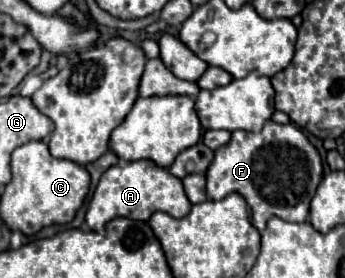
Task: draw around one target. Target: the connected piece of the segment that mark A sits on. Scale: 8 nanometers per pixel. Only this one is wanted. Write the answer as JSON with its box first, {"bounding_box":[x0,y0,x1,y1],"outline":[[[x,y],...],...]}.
{"bounding_box":[86,161,192,231],"outline":[[[132,161],[124,165],[114,165],[98,181],[98,187],[88,203],[86,225],[92,231],[102,231],[104,225],[116,217],[128,217],[134,221],[148,221],[152,213],[164,211],[176,219],[188,215],[192,203],[188,201],[182,181],[168,173],[168,169],[156,167],[150,161]]]}

